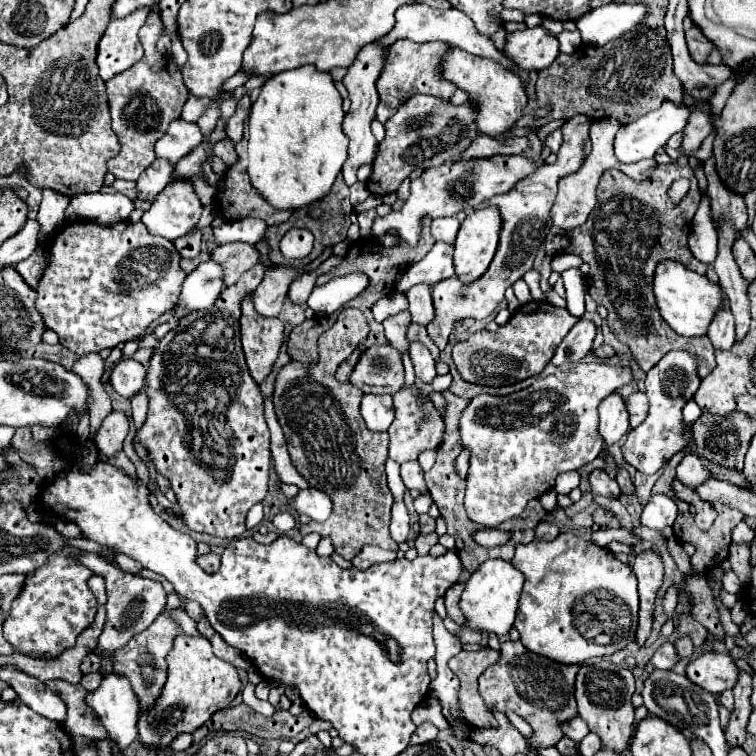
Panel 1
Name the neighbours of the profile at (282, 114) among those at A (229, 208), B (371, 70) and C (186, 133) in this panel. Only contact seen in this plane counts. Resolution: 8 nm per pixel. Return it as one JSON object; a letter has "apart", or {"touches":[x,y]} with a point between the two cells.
{"A":{"touches":[261,195]},"B":{"touches":[348,142]},"C":"apart"}

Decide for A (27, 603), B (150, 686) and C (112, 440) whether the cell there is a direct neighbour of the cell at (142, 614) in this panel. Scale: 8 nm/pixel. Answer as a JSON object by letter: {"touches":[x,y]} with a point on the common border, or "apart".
{"A":{"touches":[81,563]},"B":{"touches":[132,637]},"C":"apart"}

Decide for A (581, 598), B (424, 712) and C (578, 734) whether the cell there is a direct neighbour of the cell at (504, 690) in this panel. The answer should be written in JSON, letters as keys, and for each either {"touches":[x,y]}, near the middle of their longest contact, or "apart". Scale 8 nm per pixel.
{"A":{"touches":[546,657]},"B":"apart","C":{"touches":[567,722]}}

